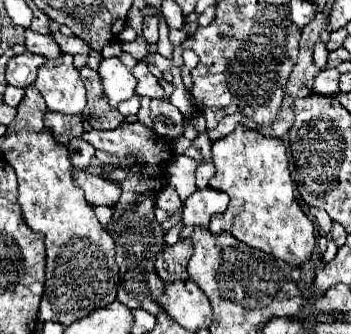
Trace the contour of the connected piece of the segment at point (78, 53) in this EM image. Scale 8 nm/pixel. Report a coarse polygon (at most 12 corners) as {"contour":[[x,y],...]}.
{"contour":[[56,33],[62,53],[74,57],[76,69],[86,65],[90,47],[78,37]]}

